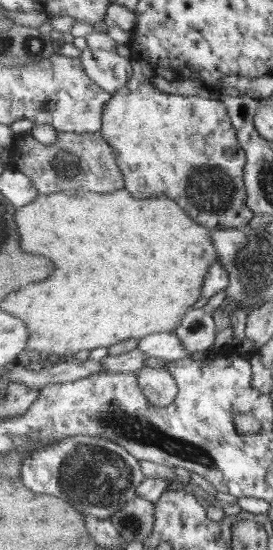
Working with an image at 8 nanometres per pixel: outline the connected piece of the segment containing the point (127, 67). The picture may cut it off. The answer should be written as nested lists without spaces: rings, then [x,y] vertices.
[[[86,48],[81,56],[84,68],[97,84],[109,88],[111,94],[123,88],[134,73],[134,58],[127,58],[115,52]]]

